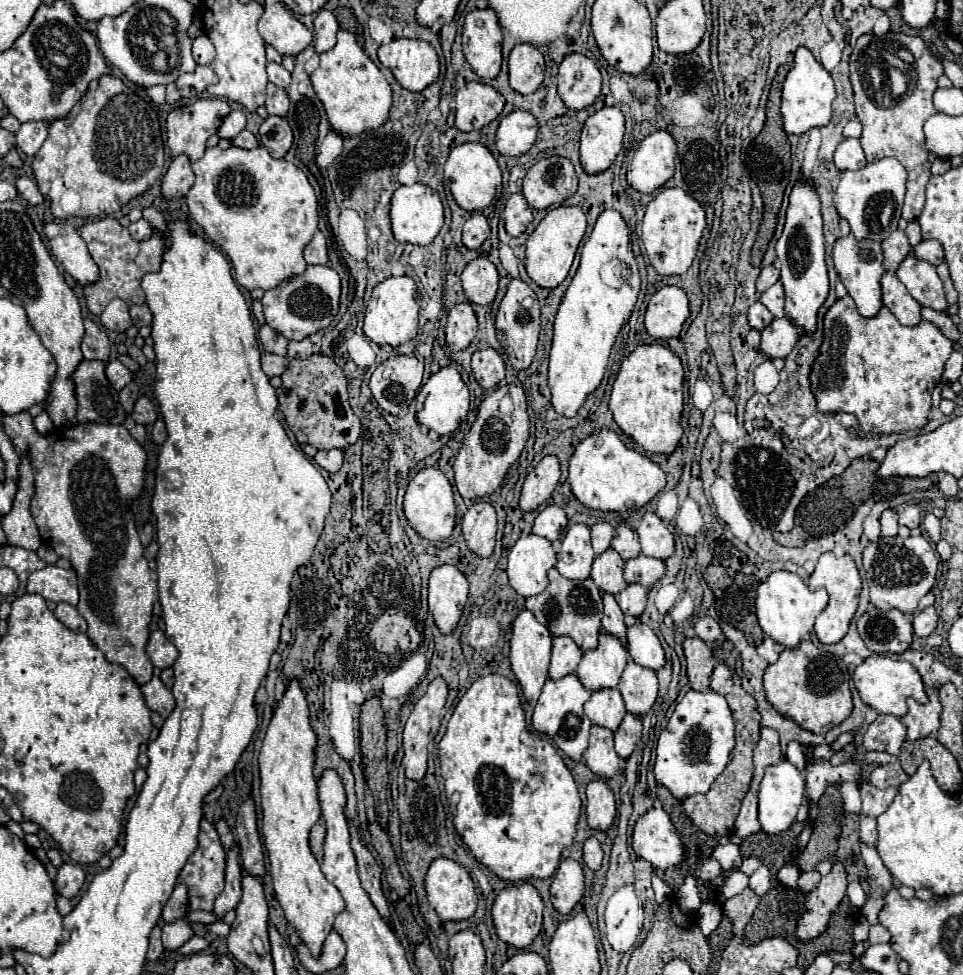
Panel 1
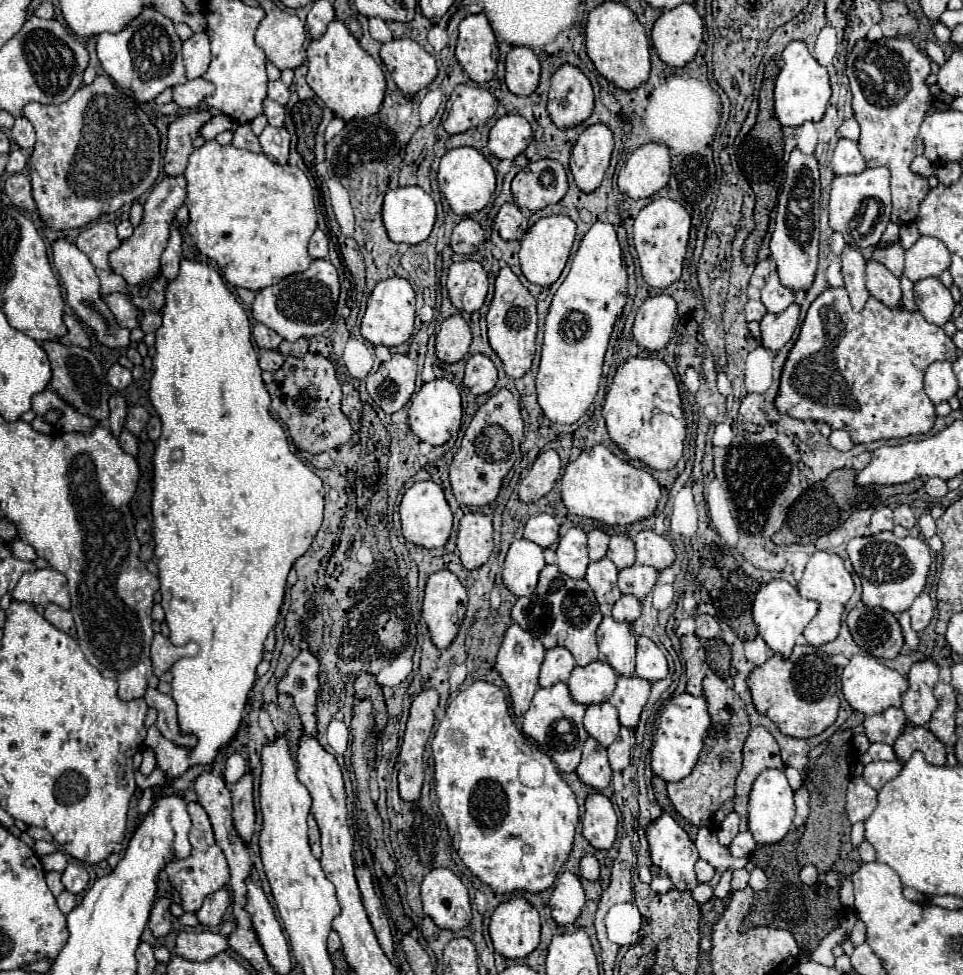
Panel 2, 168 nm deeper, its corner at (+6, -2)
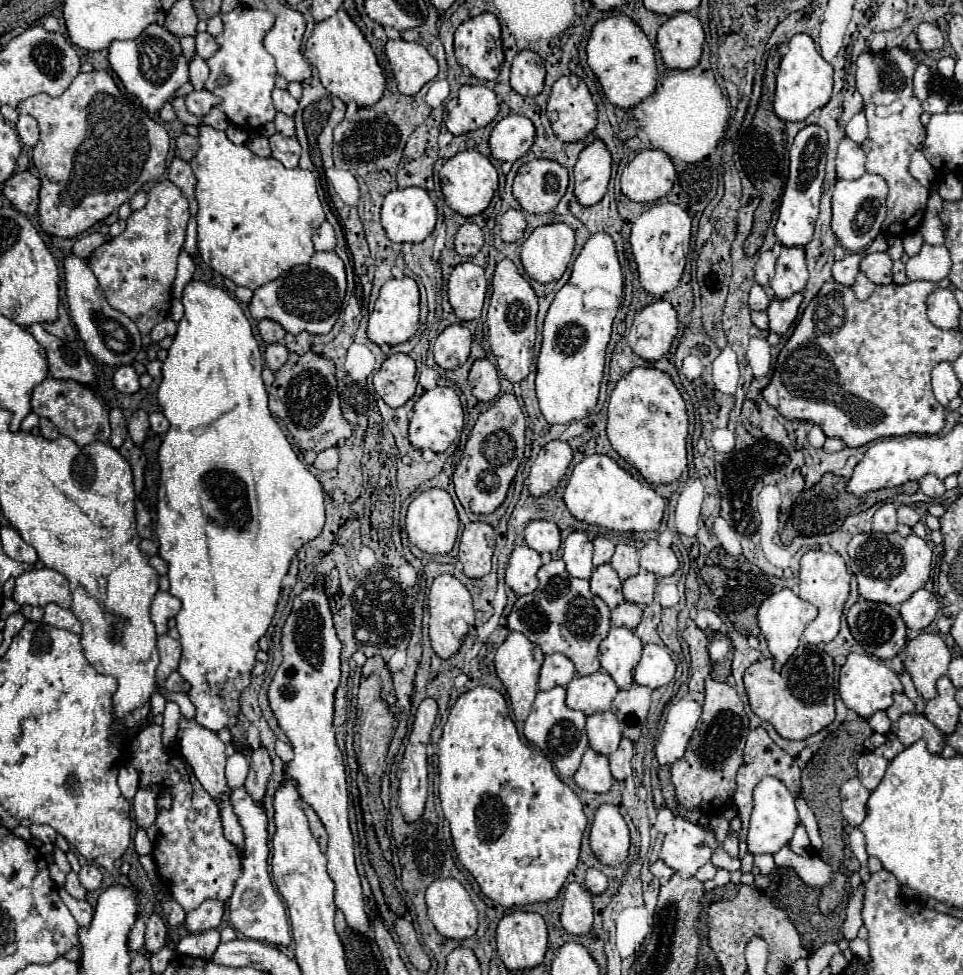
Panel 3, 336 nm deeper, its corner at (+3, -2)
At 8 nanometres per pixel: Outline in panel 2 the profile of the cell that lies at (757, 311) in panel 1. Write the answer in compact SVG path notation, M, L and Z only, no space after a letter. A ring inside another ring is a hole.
M749 299L745 305L745 317L747 321L761 321L761 317L767 313L765 305L759 299Z

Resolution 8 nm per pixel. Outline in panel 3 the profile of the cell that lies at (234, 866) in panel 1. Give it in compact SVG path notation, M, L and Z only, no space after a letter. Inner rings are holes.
M208 899L198 909L188 913L184 925L188 927L190 933L202 933L208 929L216 929L222 921L222 915L224 915L224 901Z

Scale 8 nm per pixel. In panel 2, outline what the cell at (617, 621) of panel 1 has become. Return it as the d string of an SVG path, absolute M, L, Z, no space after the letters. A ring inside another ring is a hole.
M605 617L597 631L597 647L615 673L625 677L635 675L635 635L631 625Z

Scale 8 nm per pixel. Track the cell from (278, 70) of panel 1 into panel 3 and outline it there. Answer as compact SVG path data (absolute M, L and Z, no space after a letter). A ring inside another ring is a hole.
M274 89L272 91L272 99L274 99L274 107L286 115L294 115L298 109L298 101L286 91L286 89Z

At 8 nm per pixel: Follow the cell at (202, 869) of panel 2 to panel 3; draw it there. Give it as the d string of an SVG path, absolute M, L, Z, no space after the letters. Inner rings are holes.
M144 727L130 743L130 763L136 767L136 771L140 771L140 787L158 785L172 793L172 809L160 809L156 817L156 827L160 833L154 843L152 857L158 865L158 875L164 885L170 887L174 899L184 907L186 913L190 913L206 899L226 901L232 895L234 883L240 877L242 859L222 833L216 801L202 789L178 747L172 745L164 749L160 739L162 727Z

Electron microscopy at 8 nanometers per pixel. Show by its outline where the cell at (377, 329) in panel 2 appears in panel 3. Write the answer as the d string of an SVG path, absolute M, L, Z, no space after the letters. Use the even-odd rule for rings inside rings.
M402 277L402 279L386 281L380 289L374 311L370 313L368 339L376 345L384 345L384 343L398 345L408 341L418 331L418 303L420 303L420 293L414 279Z

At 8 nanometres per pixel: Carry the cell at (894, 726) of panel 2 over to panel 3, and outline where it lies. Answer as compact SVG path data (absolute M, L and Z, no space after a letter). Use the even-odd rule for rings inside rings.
M896 693L892 707L886 709L886 715L890 717L890 721L898 721L900 715L912 713L912 711L914 711L914 703L912 703L904 693Z

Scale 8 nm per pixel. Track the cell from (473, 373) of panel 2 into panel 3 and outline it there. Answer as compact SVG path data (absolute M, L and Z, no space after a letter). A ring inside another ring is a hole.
M488 359L474 361L470 375L468 375L468 383L472 385L472 395L480 401L492 401L500 393L498 371L494 363Z

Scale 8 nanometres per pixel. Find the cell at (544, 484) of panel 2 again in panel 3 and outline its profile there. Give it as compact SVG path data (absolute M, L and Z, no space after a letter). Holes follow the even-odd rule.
M550 441L548 445L544 445L528 475L530 495L540 497L554 489L562 481L570 461L572 449L568 447L566 441Z

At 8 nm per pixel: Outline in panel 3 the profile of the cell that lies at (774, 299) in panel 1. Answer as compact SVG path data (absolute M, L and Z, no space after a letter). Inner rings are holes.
M792 247L780 249L780 257L776 261L776 275L772 277L768 289L774 299L790 299L790 295L800 293L808 281L804 249Z

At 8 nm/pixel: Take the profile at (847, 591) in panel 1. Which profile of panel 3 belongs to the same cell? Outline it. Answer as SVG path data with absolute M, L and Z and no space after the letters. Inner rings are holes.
M808 551L800 561L800 599L818 607L818 617L806 627L802 641L810 645L820 645L832 641L840 631L842 609L850 593L850 573L846 569L844 559L838 553L822 553Z

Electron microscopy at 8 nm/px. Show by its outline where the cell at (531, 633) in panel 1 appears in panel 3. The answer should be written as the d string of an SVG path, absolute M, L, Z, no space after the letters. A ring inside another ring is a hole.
M512 631L506 641L498 647L498 653L496 653L496 673L498 673L498 679L504 683L508 695L510 695L510 703L512 703L512 711L516 715L518 721L524 721L526 715L530 713L530 707L534 703L534 697L538 693L538 675L540 675L540 667L542 667L542 661L544 661L544 653L538 645L530 643L522 633L516 633Z

